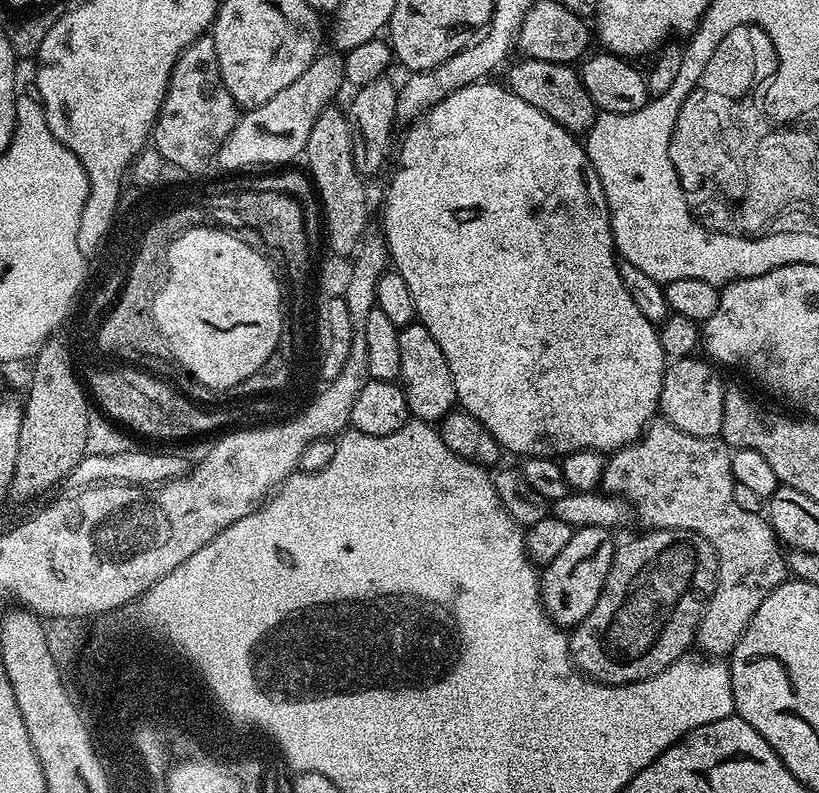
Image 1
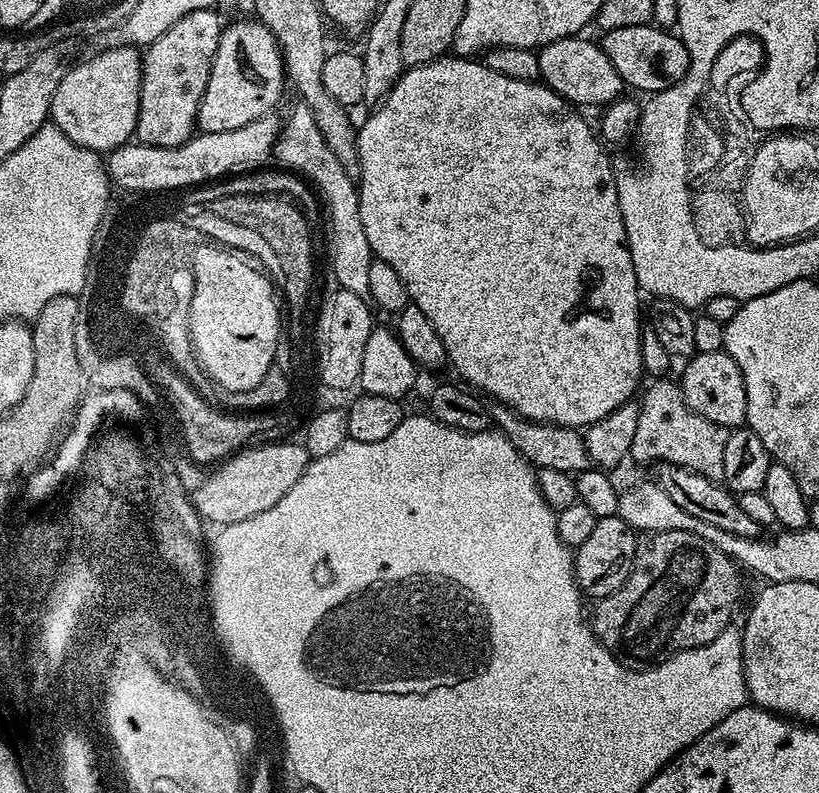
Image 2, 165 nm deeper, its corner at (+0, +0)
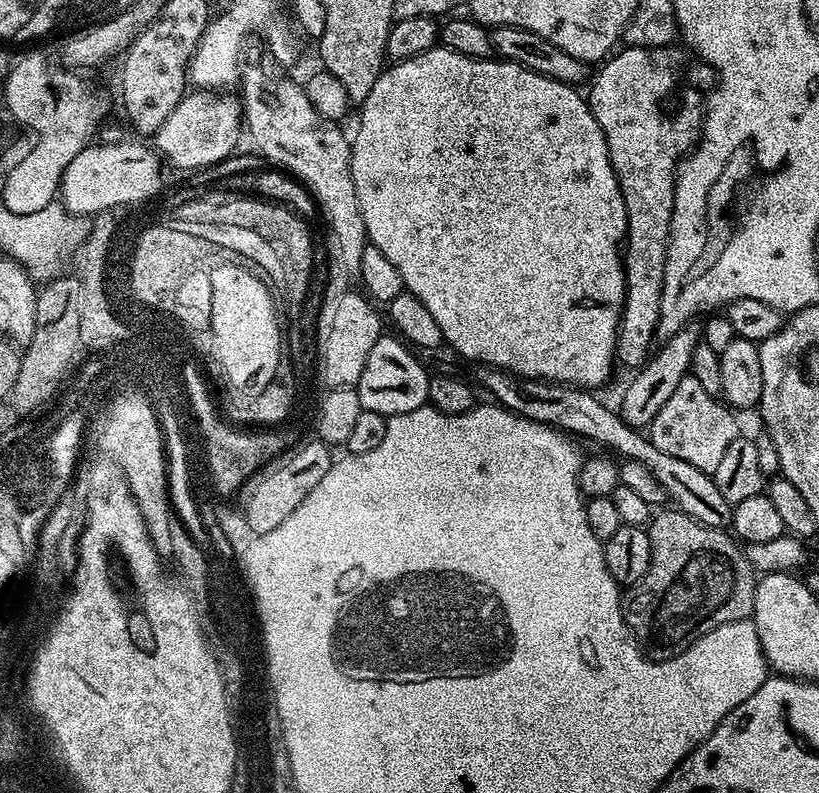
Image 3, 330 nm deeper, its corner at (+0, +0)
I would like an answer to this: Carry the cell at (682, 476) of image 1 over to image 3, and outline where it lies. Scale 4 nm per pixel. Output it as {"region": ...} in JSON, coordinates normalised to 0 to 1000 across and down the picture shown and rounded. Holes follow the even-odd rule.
{"region":[[[841,472],[828,482],[813,512],[803,517],[789,541],[789,549],[808,573],[823,573],[823,578],[833,578],[833,583],[852,588],[852,593],[868,598],[877,593],[882,573],[886,573],[886,562],[905,549],[906,540],[897,523],[900,521],[890,511],[862,497],[852,478]]]}

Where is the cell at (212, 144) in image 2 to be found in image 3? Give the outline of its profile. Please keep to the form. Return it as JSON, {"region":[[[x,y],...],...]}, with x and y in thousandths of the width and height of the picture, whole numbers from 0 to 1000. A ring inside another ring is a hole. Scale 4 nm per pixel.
{"region":[[[147,177],[143,182],[109,182],[90,204],[85,204],[85,209],[81,209],[73,226],[71,247],[77,261],[89,272],[106,275],[116,262],[181,247],[192,235],[190,202],[186,199],[188,190],[187,185],[165,182],[161,177]]]}

